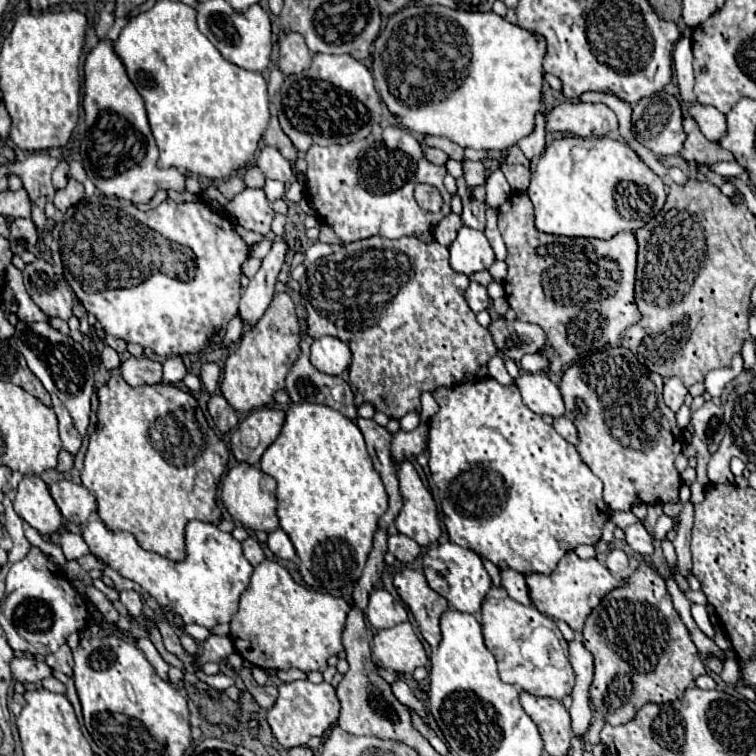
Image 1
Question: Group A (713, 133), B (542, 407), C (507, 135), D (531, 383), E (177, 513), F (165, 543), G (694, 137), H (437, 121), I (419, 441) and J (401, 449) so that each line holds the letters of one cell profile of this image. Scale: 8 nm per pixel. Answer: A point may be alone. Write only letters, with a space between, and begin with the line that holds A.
A
B D
C H
E F
G
I J

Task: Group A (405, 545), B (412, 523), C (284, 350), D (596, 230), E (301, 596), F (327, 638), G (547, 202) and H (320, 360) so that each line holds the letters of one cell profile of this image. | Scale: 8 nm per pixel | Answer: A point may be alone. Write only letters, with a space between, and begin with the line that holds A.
A
B
C
D G
E F
H

